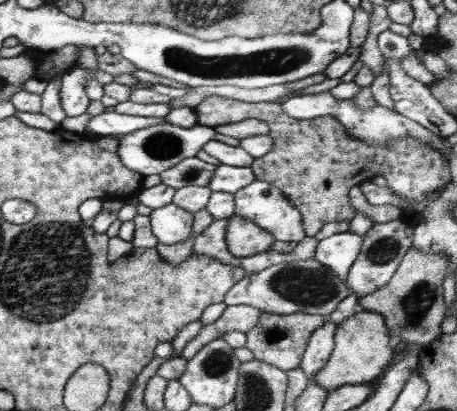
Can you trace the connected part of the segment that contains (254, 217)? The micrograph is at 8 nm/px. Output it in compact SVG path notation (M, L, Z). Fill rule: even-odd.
M256 180L249 187L235 192L235 214L257 224L269 232L275 240L293 241L298 243L306 235L302 226L300 211L286 200L286 197L271 184Z

